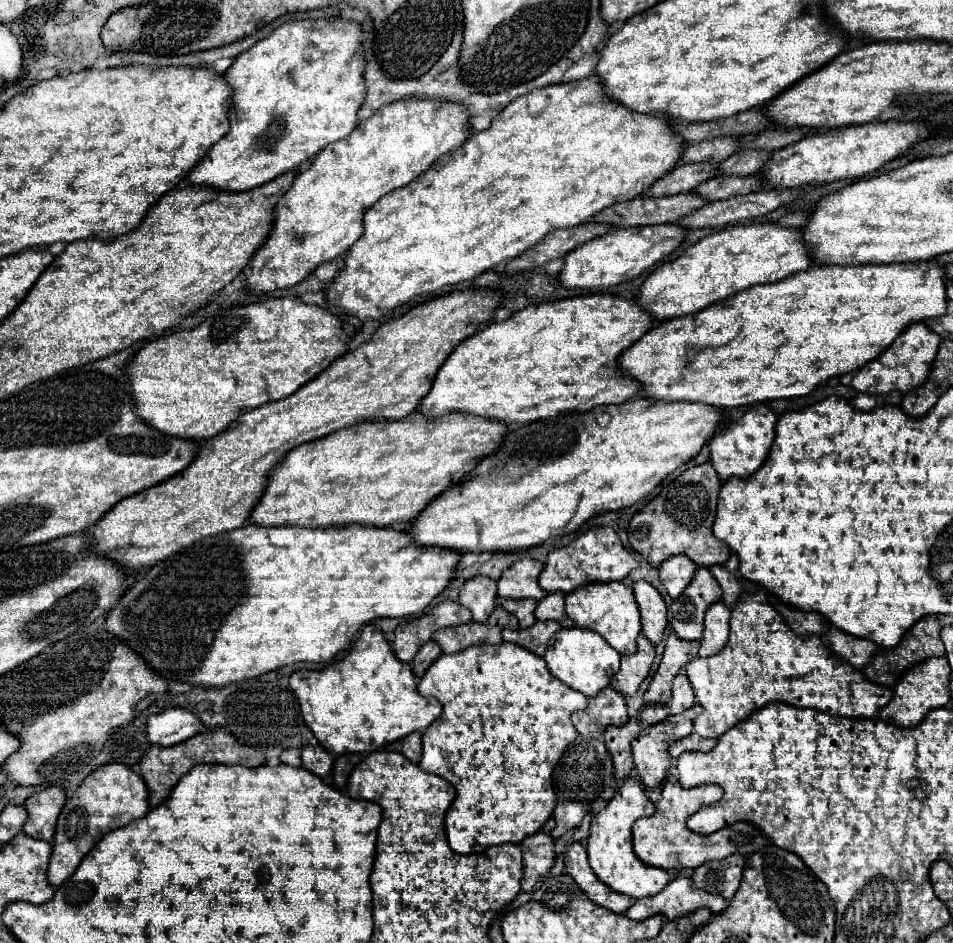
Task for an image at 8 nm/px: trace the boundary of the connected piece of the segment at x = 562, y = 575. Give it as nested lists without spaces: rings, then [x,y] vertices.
[[[595,527],[571,541],[565,547],[557,547],[549,553],[545,569],[539,575],[539,585],[547,593],[563,591],[569,593],[579,585],[587,583],[609,583],[609,581],[623,581],[629,571],[637,569],[639,563],[635,557],[621,545],[617,533],[611,527]]]

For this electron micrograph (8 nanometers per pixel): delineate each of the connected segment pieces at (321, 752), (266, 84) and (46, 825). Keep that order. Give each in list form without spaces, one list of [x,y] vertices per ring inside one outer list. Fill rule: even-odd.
[[[303,747],[301,759],[307,771],[319,775],[321,779],[329,779],[333,769],[333,755],[329,751],[325,751],[323,747]]]
[[[319,19],[289,21],[277,27],[269,37],[257,41],[249,51],[235,57],[223,75],[235,91],[229,109],[229,133],[219,139],[209,153],[187,175],[189,185],[211,187],[219,191],[239,193],[301,167],[329,143],[347,137],[357,125],[357,111],[363,101],[363,49],[361,33],[355,21]]]
[[[47,787],[35,795],[31,795],[25,803],[29,813],[23,831],[29,837],[51,841],[55,833],[55,823],[65,805],[65,793],[61,787]]]

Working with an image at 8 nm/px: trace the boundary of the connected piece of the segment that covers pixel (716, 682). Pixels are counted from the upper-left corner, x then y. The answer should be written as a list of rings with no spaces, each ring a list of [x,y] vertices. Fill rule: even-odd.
[[[765,591],[743,593],[739,597],[739,601],[731,609],[731,635],[727,645],[717,655],[695,657],[693,661],[689,661],[685,667],[685,675],[693,685],[695,703],[703,707],[703,713],[695,717],[693,731],[701,737],[715,739],[767,703],[787,703],[793,707],[819,709],[829,715],[869,719],[877,715],[879,709],[883,709],[883,705],[887,705],[887,701],[891,699],[889,687],[867,681],[853,665],[847,665],[847,661],[843,661],[837,653],[831,653],[831,649],[827,649],[819,637],[801,637],[793,633],[783,617],[779,617],[777,609],[767,601]]]

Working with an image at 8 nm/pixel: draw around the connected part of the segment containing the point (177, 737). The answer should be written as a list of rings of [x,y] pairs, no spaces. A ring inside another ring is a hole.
[[[181,707],[165,709],[147,719],[149,743],[159,743],[163,747],[183,743],[201,731],[205,731],[205,725],[201,723],[201,719]]]

